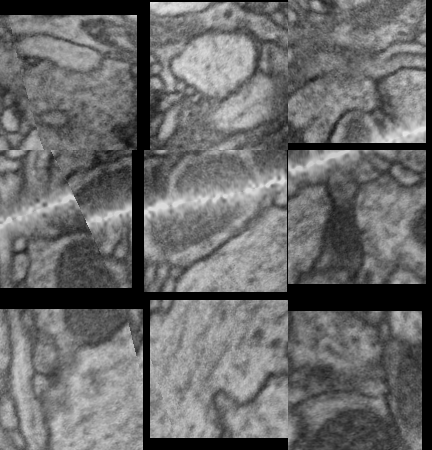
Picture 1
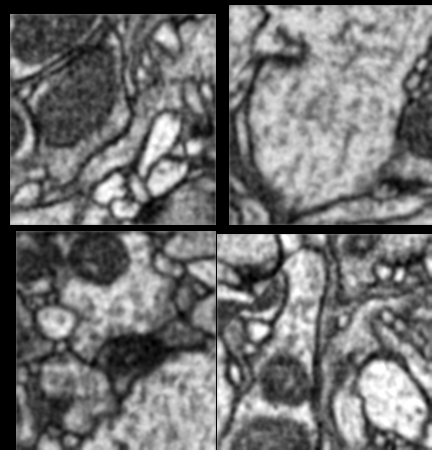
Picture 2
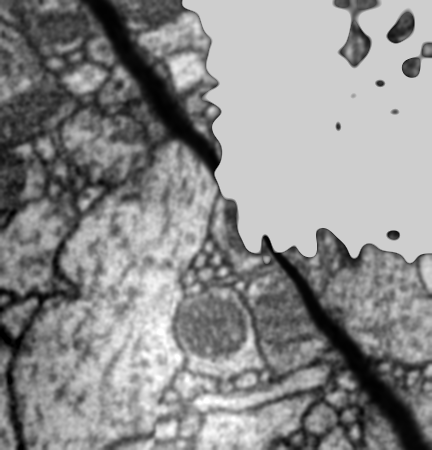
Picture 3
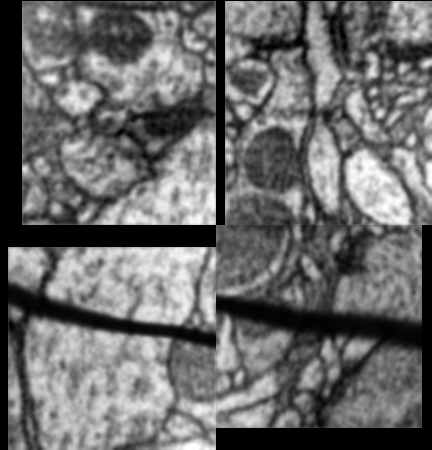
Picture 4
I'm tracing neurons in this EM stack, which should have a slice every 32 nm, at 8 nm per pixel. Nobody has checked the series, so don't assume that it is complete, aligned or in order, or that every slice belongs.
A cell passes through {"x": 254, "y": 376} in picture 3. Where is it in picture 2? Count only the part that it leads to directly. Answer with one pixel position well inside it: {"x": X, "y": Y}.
{"x": 28, "y": 196}

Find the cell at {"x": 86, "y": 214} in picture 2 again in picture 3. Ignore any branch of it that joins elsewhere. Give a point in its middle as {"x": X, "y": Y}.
{"x": 319, "y": 420}

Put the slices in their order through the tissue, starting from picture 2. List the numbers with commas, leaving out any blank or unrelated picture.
2, 1, 4, 3

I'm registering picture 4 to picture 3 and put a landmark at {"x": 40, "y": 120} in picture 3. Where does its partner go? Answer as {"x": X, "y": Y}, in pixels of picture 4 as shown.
{"x": 40, "y": 139}

